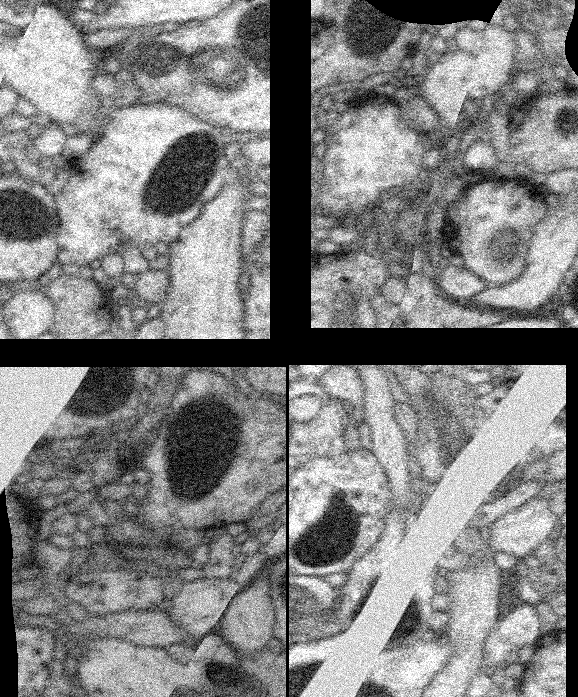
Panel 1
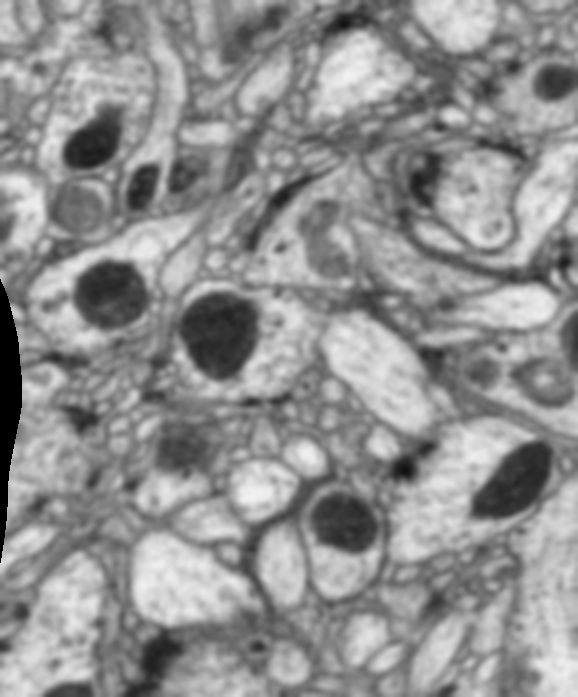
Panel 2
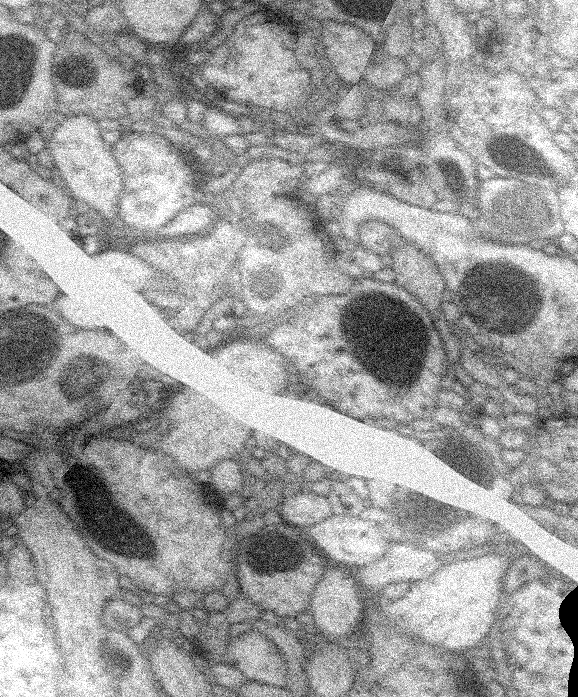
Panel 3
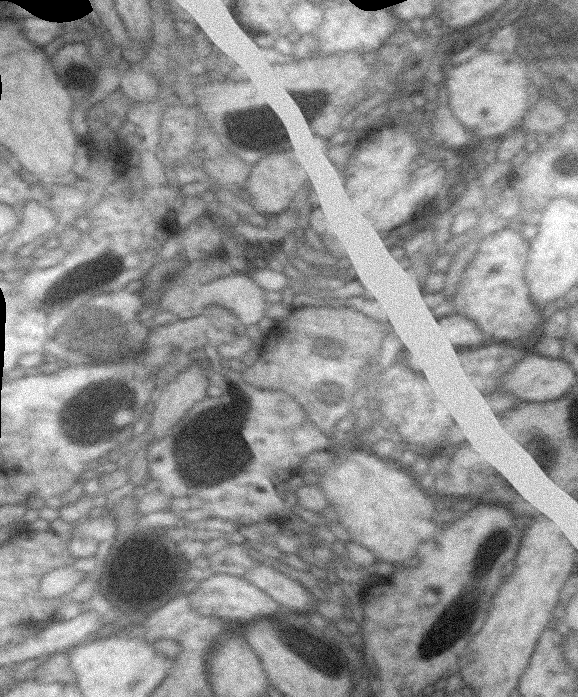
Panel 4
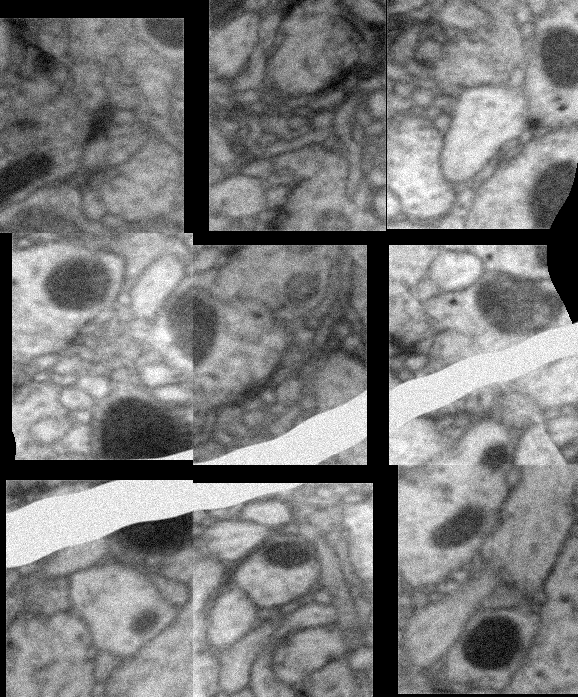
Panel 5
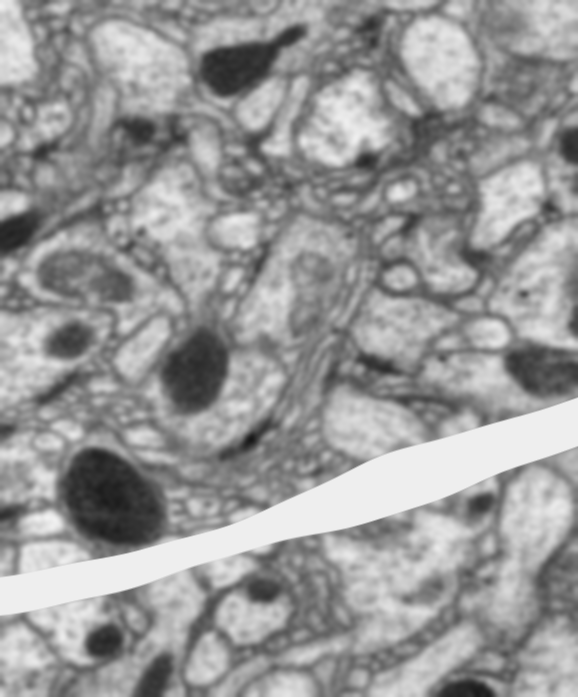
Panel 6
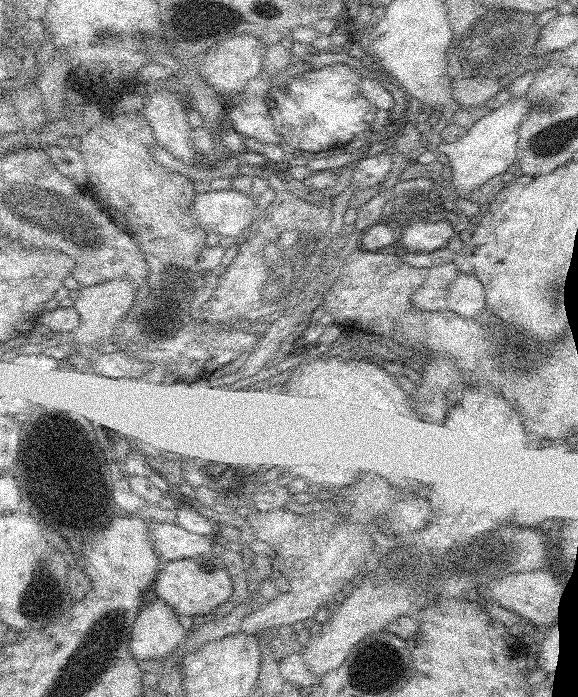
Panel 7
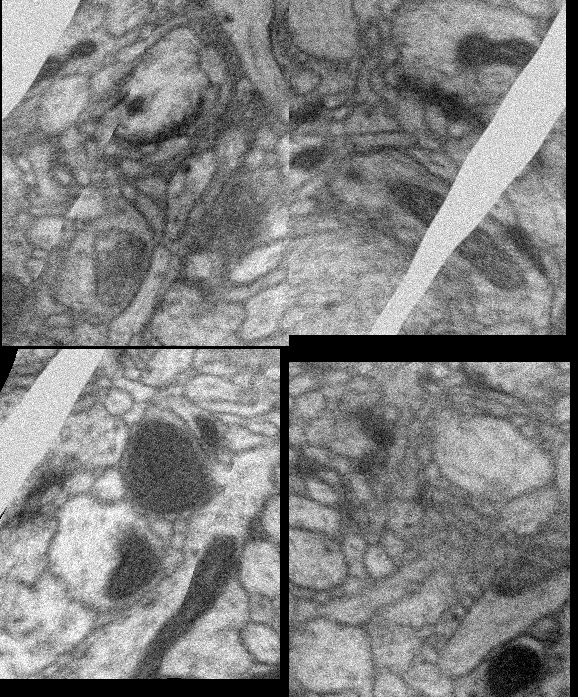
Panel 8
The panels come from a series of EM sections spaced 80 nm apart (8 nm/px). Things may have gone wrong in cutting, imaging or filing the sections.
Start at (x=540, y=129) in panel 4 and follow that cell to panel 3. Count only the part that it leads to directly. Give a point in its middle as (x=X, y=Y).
(x=105, y=18)

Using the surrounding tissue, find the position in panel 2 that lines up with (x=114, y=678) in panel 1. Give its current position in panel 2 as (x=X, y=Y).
(x=168, y=587)

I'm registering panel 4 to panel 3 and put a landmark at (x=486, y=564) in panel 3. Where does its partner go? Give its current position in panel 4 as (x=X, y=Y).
(x=98, y=651)

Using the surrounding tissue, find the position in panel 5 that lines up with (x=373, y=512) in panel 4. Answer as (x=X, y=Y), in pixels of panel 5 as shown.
(x=340, y=398)

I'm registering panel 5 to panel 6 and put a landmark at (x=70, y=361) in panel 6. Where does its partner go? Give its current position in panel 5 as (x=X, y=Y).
(x=82, y=310)

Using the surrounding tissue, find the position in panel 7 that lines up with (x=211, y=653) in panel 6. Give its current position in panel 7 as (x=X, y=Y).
(x=164, y=619)

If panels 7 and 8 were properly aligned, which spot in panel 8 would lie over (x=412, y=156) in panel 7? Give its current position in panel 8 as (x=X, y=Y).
(x=239, y=151)

